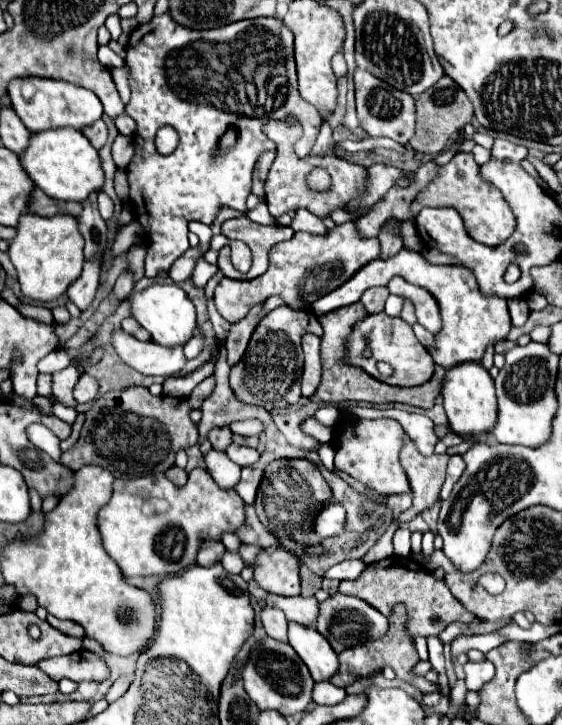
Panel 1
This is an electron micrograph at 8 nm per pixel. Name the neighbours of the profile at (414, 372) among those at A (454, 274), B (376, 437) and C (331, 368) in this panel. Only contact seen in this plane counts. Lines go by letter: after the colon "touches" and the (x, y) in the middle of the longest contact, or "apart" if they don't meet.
A: touches (431, 356)
B: apart
C: touches (372, 375)

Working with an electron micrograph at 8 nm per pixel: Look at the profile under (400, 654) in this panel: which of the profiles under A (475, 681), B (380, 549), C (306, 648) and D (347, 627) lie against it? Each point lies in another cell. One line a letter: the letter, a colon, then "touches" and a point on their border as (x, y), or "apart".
A: apart
B: apart
C: touches (339, 666)
D: touches (369, 640)

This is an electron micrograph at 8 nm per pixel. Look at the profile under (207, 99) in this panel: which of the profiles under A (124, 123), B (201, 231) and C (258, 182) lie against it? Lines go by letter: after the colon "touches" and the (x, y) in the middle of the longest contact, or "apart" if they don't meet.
A: touches (134, 120)
B: touches (196, 220)
C: touches (254, 167)

